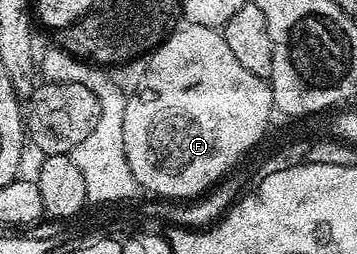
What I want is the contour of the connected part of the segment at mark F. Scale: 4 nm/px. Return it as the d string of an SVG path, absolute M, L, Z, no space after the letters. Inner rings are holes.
M186 23L185 28L178 27L170 31L164 41L157 45L155 51L148 57L149 69L141 80L134 96L130 95L125 102L125 114L123 116L123 146L127 154L127 162L131 166L131 172L135 174L138 185L145 188L157 198L197 198L210 191L228 173L228 168L240 158L244 152L249 152L261 140L265 127L269 124L269 115L275 112L273 103L273 89L262 77L256 76L231 54L231 46L227 46L224 35L216 28L208 28L202 24Z

